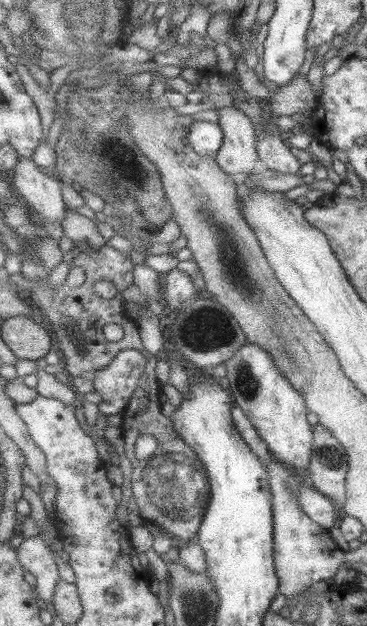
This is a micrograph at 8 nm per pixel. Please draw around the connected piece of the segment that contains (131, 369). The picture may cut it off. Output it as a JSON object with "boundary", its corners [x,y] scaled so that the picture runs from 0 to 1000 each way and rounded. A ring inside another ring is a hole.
{"boundary":[[[338,558],[300,580],[300,585],[253,596],[256,626],[281,634],[278,644],[264,645],[272,661],[286,665],[311,661],[338,661],[354,636],[371,626],[371,617],[381,610],[381,601],[398,591],[398,569],[371,558]]]}

